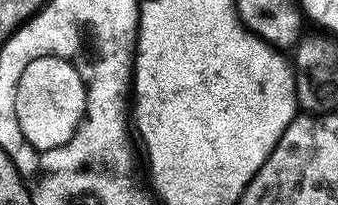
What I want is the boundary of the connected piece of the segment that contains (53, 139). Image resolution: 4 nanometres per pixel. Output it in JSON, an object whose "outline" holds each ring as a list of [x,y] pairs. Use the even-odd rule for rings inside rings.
{"outline":[[[50,58],[50,66],[26,66],[28,97],[25,108],[20,108],[22,126],[18,126],[18,134],[22,134],[22,142],[30,142],[30,154],[54,154],[66,142],[74,142],[74,132],[82,130],[78,119],[82,116],[83,99],[89,94],[90,82],[86,82],[86,74],[82,74],[82,66],[74,58]],[[38,114],[50,118],[50,122],[38,122]],[[46,142],[50,142],[50,150],[46,150]]]}

